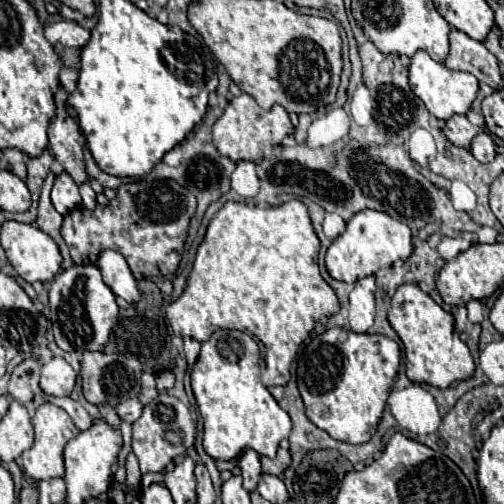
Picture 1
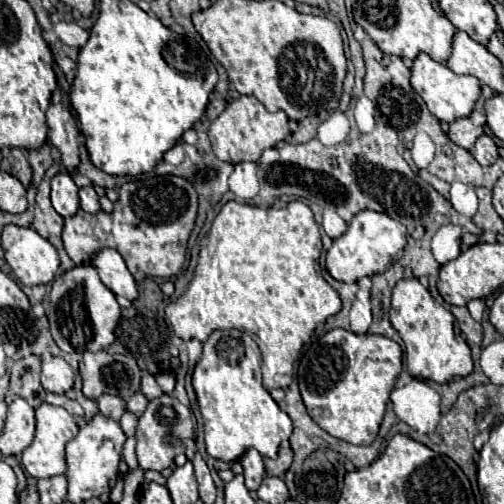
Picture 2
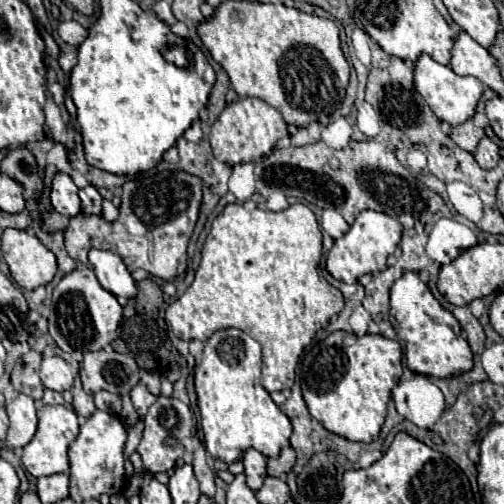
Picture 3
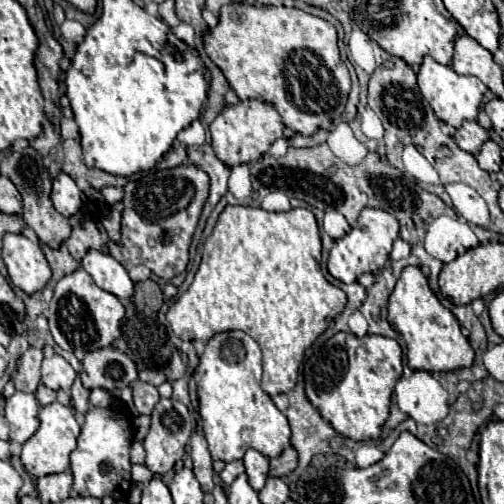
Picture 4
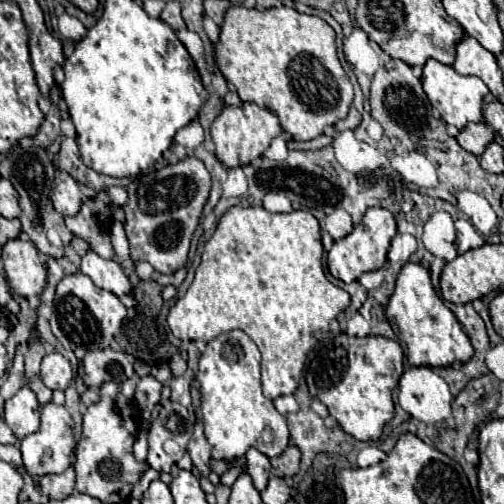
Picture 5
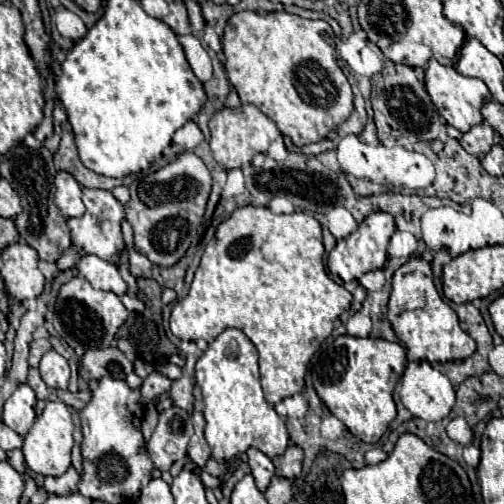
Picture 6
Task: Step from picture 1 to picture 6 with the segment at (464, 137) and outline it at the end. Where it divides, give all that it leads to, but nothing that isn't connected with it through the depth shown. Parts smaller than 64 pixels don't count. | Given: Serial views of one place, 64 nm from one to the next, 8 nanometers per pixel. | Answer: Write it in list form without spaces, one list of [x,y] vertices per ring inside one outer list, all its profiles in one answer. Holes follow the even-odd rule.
[[[482,122],[482,124],[470,128],[466,134],[462,134],[460,144],[468,154],[482,158],[490,152],[490,148],[496,144],[496,140],[498,140],[496,130],[488,122]]]

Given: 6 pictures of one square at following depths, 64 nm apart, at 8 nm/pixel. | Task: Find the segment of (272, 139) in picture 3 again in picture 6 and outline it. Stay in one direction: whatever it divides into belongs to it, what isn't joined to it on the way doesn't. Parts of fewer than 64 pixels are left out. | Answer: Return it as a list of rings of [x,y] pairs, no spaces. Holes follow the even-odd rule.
[[[246,104],[242,106],[242,112],[236,114],[228,108],[216,112],[210,122],[208,122],[208,128],[210,128],[210,152],[214,156],[214,160],[224,168],[224,170],[232,170],[232,168],[238,168],[252,162],[252,158],[260,152],[266,152],[270,142],[276,140],[280,136],[276,124],[272,120],[268,120],[256,106],[252,104]]]

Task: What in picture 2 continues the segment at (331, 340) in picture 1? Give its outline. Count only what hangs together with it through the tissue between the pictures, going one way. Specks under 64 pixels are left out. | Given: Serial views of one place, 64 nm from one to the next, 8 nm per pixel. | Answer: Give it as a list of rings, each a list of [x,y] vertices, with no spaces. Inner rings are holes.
[[[336,328],[318,338],[316,342],[312,342],[310,348],[304,352],[298,366],[298,384],[308,414],[312,416],[312,420],[316,420],[316,424],[320,424],[320,428],[350,444],[368,446],[378,436],[378,428],[384,418],[390,392],[400,372],[402,372],[402,348],[394,340],[378,334],[360,336],[350,330]]]

